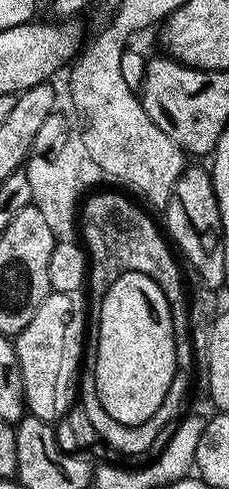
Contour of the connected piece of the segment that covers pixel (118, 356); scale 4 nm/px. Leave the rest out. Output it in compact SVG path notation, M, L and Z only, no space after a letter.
M120 273L117 277L112 278L108 284L109 290L102 295L101 310L97 313L97 354L93 357L91 384L101 385L101 398L99 401L105 401L105 411L107 411L111 418L125 425L142 425L144 421L151 419L151 415L155 415L155 411L158 411L163 403L164 396L169 393L172 377L176 373L179 346L175 335L170 330L172 321L171 311L169 310L165 292L163 292L159 286L155 285L150 277L146 277L143 273Z

